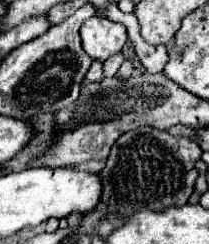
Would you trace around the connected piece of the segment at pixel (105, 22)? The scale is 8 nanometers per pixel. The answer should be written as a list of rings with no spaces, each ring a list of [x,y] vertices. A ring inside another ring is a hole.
[[[93,16],[83,22],[81,40],[83,40],[85,52],[89,52],[91,58],[107,60],[109,56],[113,56],[125,46],[127,28],[121,22]]]

